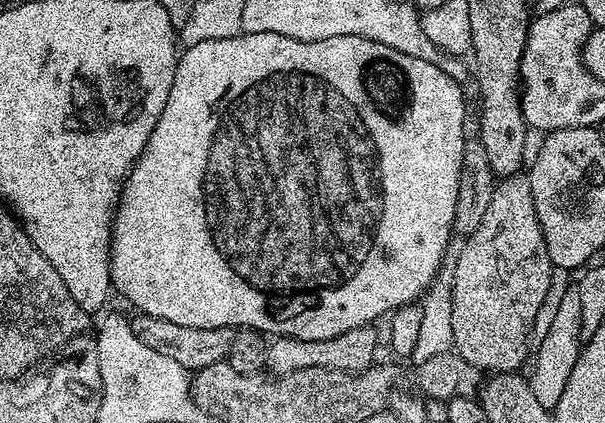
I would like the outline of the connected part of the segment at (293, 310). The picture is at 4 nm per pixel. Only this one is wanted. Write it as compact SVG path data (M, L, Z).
M243 32L243 33L242 33L242 34L240 34L240 35L237 35L237 36L235 36L235 37L231 37L231 38L218 38L218 39L217 39L217 40L216 40L216 41L203 41L203 42L197 42L197 44L196 44L196 45L193 45L193 46L191 46L191 47L184 47L184 48L183 48L183 49L182 49L182 52L181 52L181 55L180 55L180 56L179 56L179 57L178 57L178 60L177 60L177 63L176 63L176 65L175 65L175 73L174 73L174 74L173 74L173 90L169 90L169 98L168 98L168 99L167 99L167 101L166 101L166 102L165 102L165 110L161 110L161 118L157 118L157 126L156 126L156 127L155 127L155 129L154 129L154 130L153 130L153 134L152 134L152 135L151 135L151 137L150 137L150 138L149 138L149 142L148 142L148 143L147 143L147 145L146 145L146 146L145 146L145 150L144 150L144 151L143 151L143 152L142 152L142 154L140 154L140 155L139 155L139 161L137 161L137 163L136 163L136 164L134 164L134 166L133 166L133 167L132 167L132 168L131 168L131 172L130 172L130 174L129 174L129 175L128 175L128 176L127 176L127 180L126 180L126 182L125 182L125 183L123 183L123 195L122 195L122 196L120 196L120 198L119 198L119 206L118 206L118 209L117 209L117 211L116 211L116 214L115 214L115 224L114 224L114 226L113 226L113 227L112 227L112 228L111 228L111 283L112 283L112 285L113 285L113 288L114 288L114 291L115 291L115 292L116 292L116 293L118 293L118 295L119 295L119 292L120 292L120 294L121 294L121 295L123 295L123 296L124 296L124 298L125 298L125 299L127 299L127 300L128 300L128 302L129 302L129 303L131 303L131 304L136 304L136 306L137 306L137 307L139 307L139 309L138 309L138 311L139 311L139 312L140 312L140 313L142 313L142 315L145 315L145 316L156 316L156 317L157 317L157 318L165 318L165 322L177 322L177 326L197 326L197 327L198 327L198 328L234 328L234 329L236 329L236 330L250 330L250 331L253 331L253 332L258 332L258 333L260 333L260 334L268 334L268 333L267 333L267 332L271 332L271 333L270 333L270 335L271 335L271 336L272 336L272 337L276 337L276 336L283 336L283 334L284 334L284 332L285 332L285 330L293 330L293 334L295 334L295 335L296 335L296 336L325 336L325 337L326 337L326 338L337 338L337 334L341 334L341 333L342 333L342 332L344 332L344 331L345 331L345 330L353 330L353 329L354 329L354 328L360 328L360 327L361 327L361 326L365 326L365 325L366 325L366 324L369 324L369 325L374 325L374 324L375 324L375 323L376 323L376 321L375 321L375 319L377 319L377 318L378 318L378 316L383 316L383 315L384 315L384 317L386 317L386 316L387 316L387 315L388 315L388 314L391 314L391 313L393 313L393 312L394 312L394 311L395 311L395 309L397 309L397 308L401 308L401 307L405 307L405 306L406 306L406 305L407 305L407 304L414 304L414 303L416 303L416 301L418 301L418 300L419 300L419 299L420 299L420 297L422 297L422 296L423 296L423 295L424 295L424 293L426 293L426 291L427 291L427 289L428 289L428 288L429 288L429 287L430 287L430 285L431 285L431 284L432 284L432 283L433 283L433 282L434 282L434 280L435 280L435 278L436 278L436 276L437 276L437 274L438 274L438 270L439 270L439 268L440 268L440 266L442 266L442 258L443 258L443 255L444 255L444 254L445 254L445 252L446 252L446 246L447 246L447 244L448 244L448 242L450 242L450 240L451 240L451 238L452 238L452 237L453 237L453 229L454 229L454 227L455 227L455 211L456 211L456 210L457 210L457 190L458 190L458 189L459 189L459 183L460 183L460 182L461 182L461 162L462 162L462 161L463 161L463 141L464 141L464 139L465 139L465 133L463 133L463 127L465 127L465 126L466 126L466 124L467 124L467 104L466 104L466 102L465 102L465 101L463 101L463 92L462 92L462 90L461 90L461 89L459 89L459 88L462 88L462 87L461 87L461 84L460 84L460 81L457 81L457 80L454 80L454 79L453 79L453 78L449 78L449 77L448 77L448 76L446 76L446 75L445 75L445 74L444 74L444 73L443 73L443 72L442 72L442 71L441 71L441 70L437 70L437 66L433 66L433 62L425 62L425 58L409 58L409 54L401 54L401 50L393 50L393 49L392 49L392 48L390 48L390 47L389 47L389 46L385 46L385 45L384 45L384 44L382 44L382 43L381 43L381 42L373 42L373 41L372 41L372 40L370 40L370 39L369 39L369 38L361 38L361 37L360 37L360 36L338 36L338 37L337 37L337 38L321 38L321 39L320 39L320 40L298 40L298 39L297 39L297 38L289 38L289 37L288 37L288 36L286 36L286 35L285 35L285 34L249 34L249 33L248 33L248 32Z

